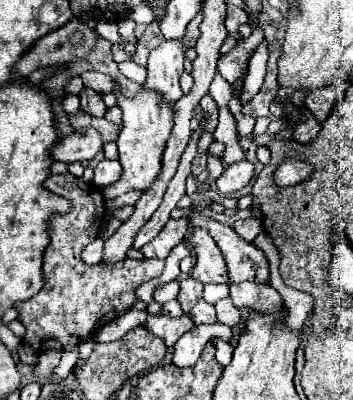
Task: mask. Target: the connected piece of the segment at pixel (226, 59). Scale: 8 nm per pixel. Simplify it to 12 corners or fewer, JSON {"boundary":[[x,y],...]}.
{"boundary":[[223,54],[217,72],[233,84],[245,68],[247,60],[233,60]]}

